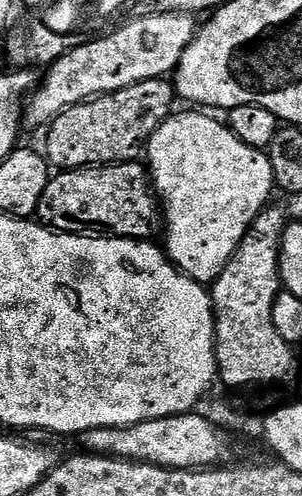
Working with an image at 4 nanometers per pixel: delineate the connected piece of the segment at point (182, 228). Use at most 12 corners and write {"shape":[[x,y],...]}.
{"shape":[[211,113],[146,147],[168,259],[211,284],[269,205],[267,153]]}

